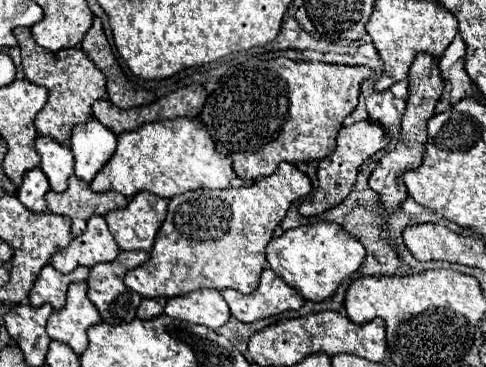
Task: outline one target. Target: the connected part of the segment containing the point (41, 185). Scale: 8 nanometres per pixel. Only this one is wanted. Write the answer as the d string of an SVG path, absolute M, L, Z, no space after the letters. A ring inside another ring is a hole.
M34 167L26 171L24 183L18 189L18 199L22 201L24 207L28 207L34 213L44 213L46 211L46 199L44 195L48 193L48 179L44 179L44 171L40 167Z

